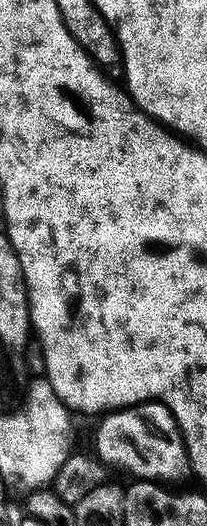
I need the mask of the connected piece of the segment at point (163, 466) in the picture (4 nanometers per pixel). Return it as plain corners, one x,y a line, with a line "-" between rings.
150,401
136,407
122,407
102,414
100,419
92,450
102,463
110,468
123,467
141,481
170,481
180,477
181,466
184,468
187,463
181,431
162,403

